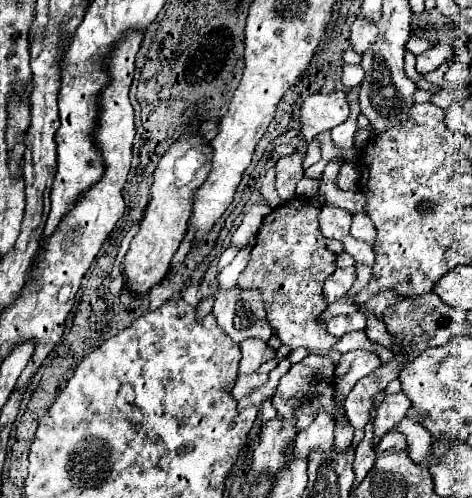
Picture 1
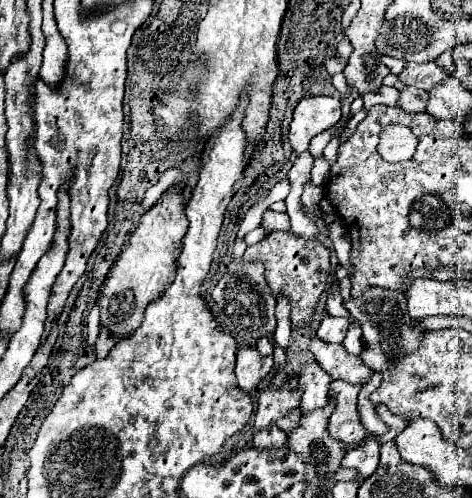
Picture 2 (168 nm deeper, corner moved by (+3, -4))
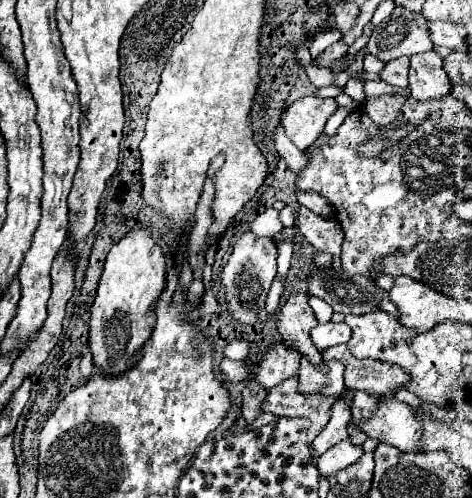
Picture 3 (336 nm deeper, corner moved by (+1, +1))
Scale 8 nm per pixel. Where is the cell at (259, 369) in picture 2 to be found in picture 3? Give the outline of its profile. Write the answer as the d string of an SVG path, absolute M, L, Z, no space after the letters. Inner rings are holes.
M223 359L221 365L221 375L231 381L231 383L239 383L247 379L247 363L245 361L231 361L231 359Z

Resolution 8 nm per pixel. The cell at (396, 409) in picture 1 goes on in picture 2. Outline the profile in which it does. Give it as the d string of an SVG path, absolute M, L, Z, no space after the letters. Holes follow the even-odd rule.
M367 434L363 446L345 454L345 458L341 460L341 466L355 468L359 472L359 480L365 480L367 476L371 476L373 470L377 470L379 450L381 450L379 438L375 434Z

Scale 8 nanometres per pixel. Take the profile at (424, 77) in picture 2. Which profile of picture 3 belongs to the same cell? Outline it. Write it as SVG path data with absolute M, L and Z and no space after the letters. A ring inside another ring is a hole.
M399 57L385 63L385 69L379 73L379 79L405 89L407 87L407 71L409 71L409 57Z

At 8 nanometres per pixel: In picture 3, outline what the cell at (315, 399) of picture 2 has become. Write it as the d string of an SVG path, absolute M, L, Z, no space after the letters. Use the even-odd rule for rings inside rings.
M305 293L287 295L287 299L281 303L279 311L275 313L275 321L277 321L277 329L279 329L281 337L285 339L285 343L295 345L301 355L309 357L309 361L313 365L319 365L321 353L311 343L311 335L309 335L309 329L313 329L317 325L317 321L311 313L307 299L309 297Z

